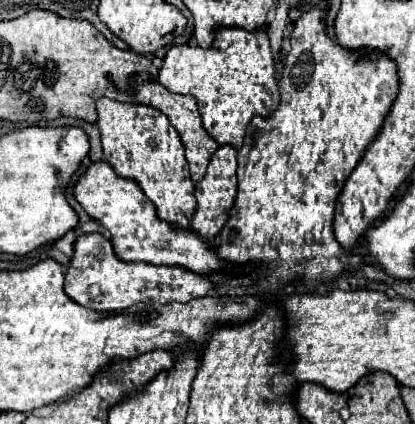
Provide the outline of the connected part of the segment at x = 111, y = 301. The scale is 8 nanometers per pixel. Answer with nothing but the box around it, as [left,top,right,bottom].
[65,234,213,312]

